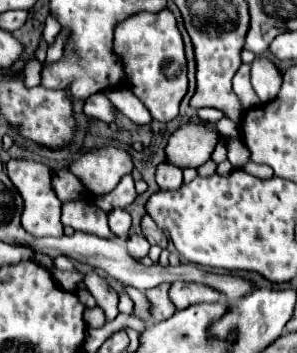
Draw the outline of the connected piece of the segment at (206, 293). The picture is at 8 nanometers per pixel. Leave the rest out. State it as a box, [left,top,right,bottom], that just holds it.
[169,281,221,309]

